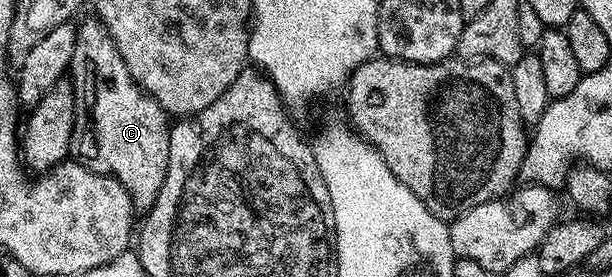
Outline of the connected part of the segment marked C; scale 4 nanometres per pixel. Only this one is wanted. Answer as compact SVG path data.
M89 17L77 24L76 47L72 49L69 78L74 89L73 154L77 162L97 175L113 175L130 195L135 212L145 213L156 201L168 173L168 141L171 124L162 106L147 95L128 73L124 59L116 49L106 27L97 17Z

